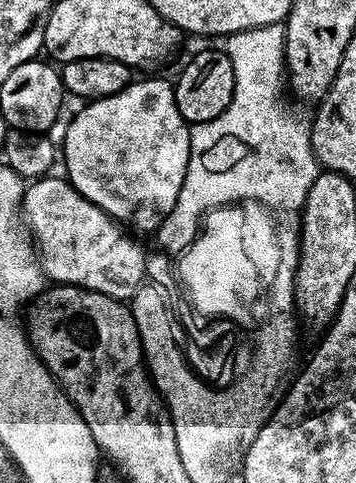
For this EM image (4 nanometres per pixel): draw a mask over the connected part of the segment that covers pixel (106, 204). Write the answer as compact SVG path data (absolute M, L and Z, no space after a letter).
M136 79L125 90L109 98L84 103L82 107L68 122L63 144L61 140L61 164L67 167L66 179L81 195L89 198L89 202L128 229L136 233L158 233L169 210L177 206L177 194L181 194L181 182L185 182L191 153L191 125L181 110L177 110L172 81Z

